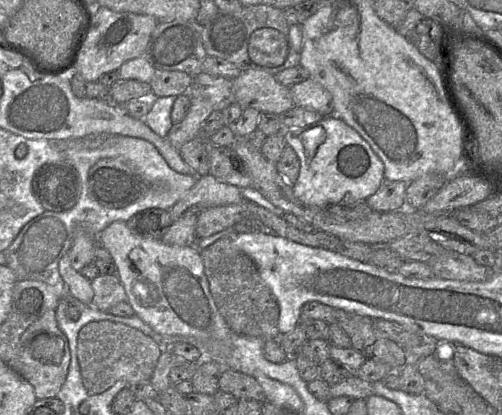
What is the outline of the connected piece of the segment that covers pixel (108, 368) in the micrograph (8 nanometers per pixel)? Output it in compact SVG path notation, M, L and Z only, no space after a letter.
M92 321L84 325L78 334L77 357L82 382L91 394L105 392L118 380L127 382L129 386L149 382L161 353L160 342L123 323Z

